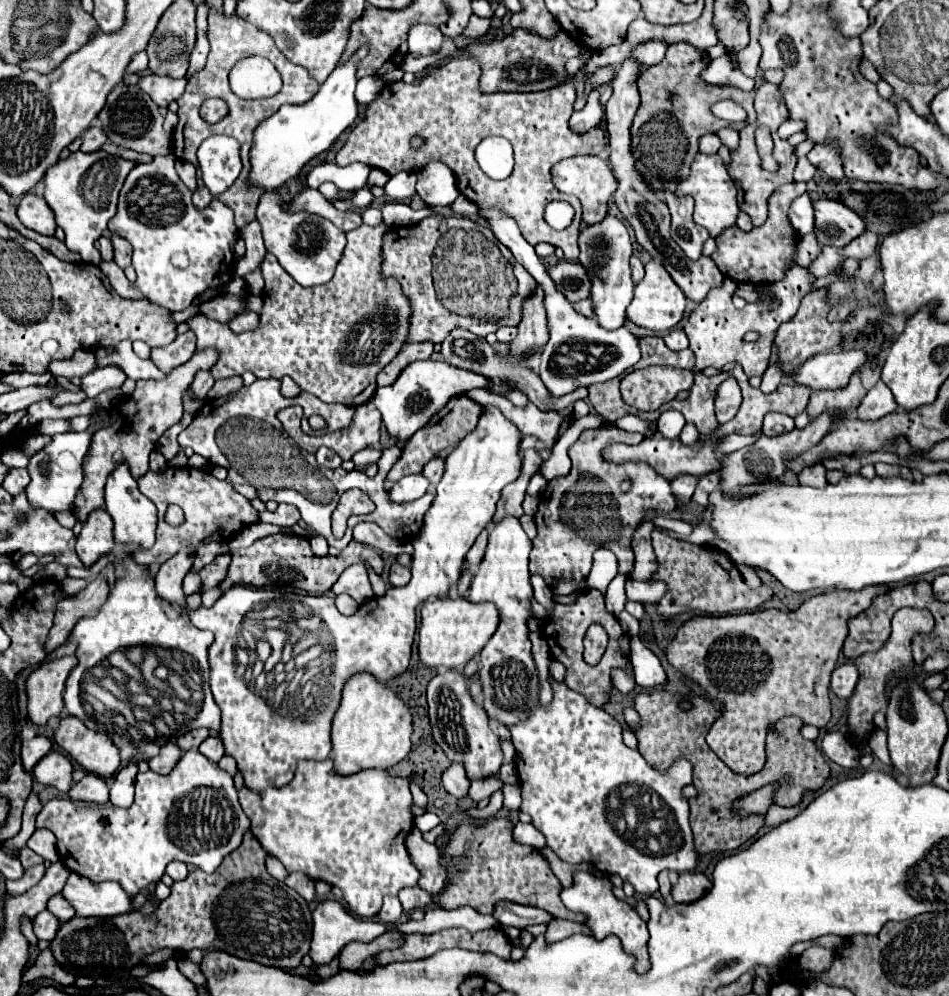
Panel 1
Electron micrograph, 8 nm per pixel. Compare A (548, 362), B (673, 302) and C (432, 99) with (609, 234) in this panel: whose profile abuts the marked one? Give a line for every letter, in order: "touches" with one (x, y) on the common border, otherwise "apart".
A: touches (605, 327)
B: touches (630, 300)
C: touches (578, 242)

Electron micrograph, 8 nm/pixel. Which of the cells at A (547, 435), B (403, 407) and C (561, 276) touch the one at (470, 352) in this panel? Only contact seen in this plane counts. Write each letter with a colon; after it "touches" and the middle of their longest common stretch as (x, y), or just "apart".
A: touches (545, 410)
B: touches (488, 378)
C: apart

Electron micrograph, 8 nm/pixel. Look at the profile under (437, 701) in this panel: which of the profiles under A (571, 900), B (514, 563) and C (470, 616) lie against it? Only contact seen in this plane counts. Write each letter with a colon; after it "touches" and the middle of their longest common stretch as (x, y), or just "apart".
A: apart
B: touches (485, 711)
C: touches (450, 669)

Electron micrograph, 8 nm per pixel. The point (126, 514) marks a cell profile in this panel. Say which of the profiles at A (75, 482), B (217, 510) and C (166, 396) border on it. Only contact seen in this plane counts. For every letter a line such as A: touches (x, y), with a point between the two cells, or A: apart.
A: apart
B: touches (157, 517)
C: touches (110, 474)

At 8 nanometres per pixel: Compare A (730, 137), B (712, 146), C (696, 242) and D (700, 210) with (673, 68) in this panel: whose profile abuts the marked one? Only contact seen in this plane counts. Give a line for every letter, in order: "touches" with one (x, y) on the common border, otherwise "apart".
A: touches (727, 127)
B: touches (701, 137)
C: touches (666, 189)
D: touches (689, 172)

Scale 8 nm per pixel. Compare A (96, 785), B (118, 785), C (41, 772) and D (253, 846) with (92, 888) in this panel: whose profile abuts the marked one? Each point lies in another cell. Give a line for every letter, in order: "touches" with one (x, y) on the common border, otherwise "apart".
A: apart
B: apart
C: apart
D: touches (103, 916)

